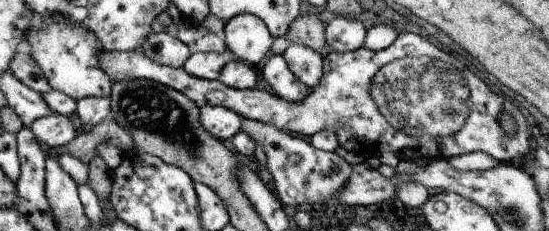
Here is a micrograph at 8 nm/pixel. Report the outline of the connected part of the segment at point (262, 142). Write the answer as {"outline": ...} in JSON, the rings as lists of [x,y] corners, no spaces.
{"outline":[[[242,118],[241,131],[246,132],[258,143],[266,154],[269,172],[273,176],[277,189],[277,198],[286,206],[303,204],[325,204],[331,200],[337,202],[338,193],[348,183],[352,164],[336,151],[322,151],[315,148],[309,139],[292,135],[276,126],[255,119]]]}

